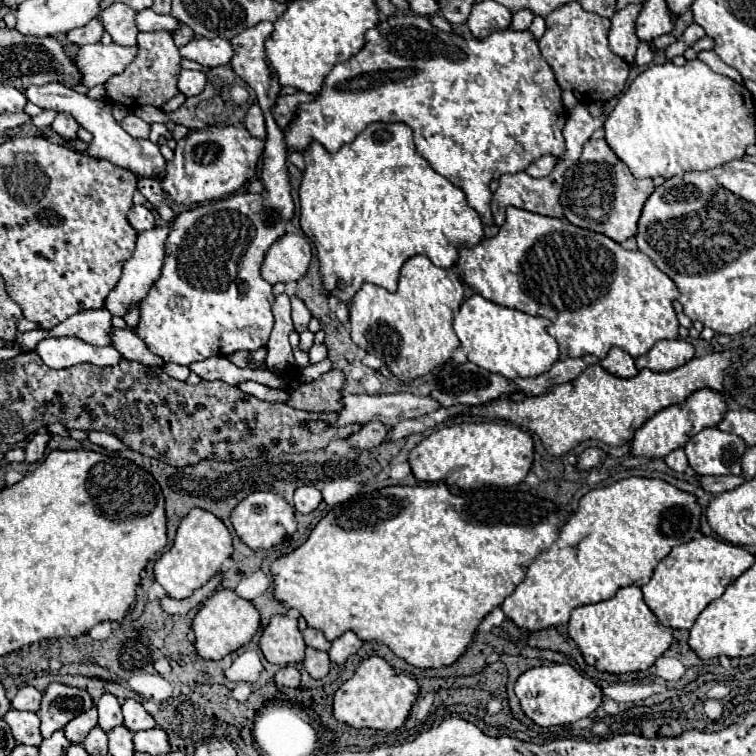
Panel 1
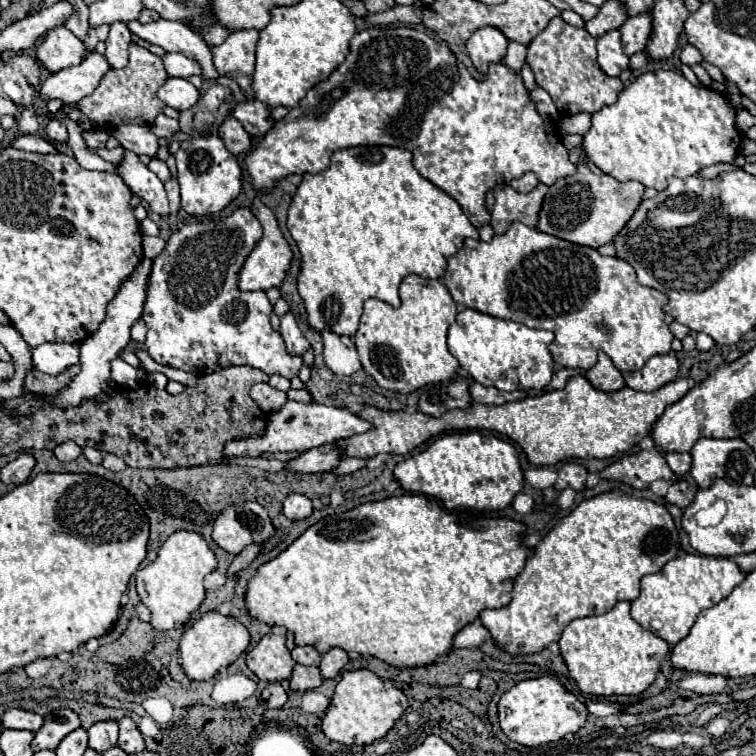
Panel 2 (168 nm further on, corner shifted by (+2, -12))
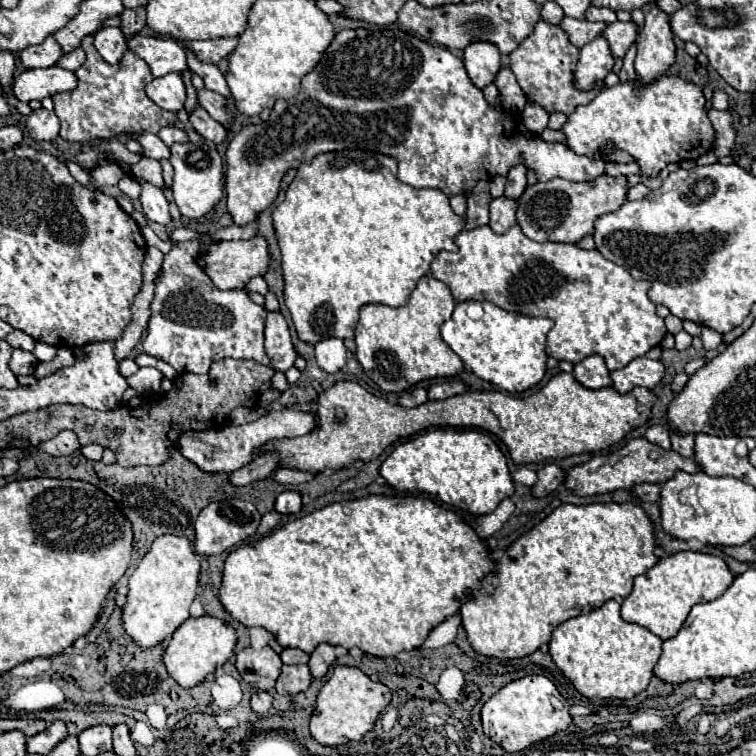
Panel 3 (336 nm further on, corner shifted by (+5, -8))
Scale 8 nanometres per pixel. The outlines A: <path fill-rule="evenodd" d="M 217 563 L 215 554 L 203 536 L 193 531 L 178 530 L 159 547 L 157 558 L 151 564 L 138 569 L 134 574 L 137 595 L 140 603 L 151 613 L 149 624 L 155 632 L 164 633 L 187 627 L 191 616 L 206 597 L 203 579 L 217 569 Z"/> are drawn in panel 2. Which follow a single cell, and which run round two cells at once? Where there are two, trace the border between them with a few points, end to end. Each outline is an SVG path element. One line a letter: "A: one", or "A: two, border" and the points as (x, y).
A: one

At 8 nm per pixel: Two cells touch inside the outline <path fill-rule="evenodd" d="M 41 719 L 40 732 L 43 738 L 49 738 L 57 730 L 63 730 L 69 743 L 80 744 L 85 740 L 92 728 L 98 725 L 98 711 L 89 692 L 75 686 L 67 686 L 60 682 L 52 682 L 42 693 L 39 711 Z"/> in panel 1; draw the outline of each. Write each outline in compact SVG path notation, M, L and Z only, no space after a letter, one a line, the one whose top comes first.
M52 682L42 693L42 701L36 714L41 719L40 732L49 738L57 730L63 730L69 721L94 706L87 690Z
M94 705L87 712L83 712L69 721L65 725L65 728L63 728L63 732L65 733L65 738L69 740L69 743L80 744L85 740L92 728L95 728L97 725L98 711L96 705Z

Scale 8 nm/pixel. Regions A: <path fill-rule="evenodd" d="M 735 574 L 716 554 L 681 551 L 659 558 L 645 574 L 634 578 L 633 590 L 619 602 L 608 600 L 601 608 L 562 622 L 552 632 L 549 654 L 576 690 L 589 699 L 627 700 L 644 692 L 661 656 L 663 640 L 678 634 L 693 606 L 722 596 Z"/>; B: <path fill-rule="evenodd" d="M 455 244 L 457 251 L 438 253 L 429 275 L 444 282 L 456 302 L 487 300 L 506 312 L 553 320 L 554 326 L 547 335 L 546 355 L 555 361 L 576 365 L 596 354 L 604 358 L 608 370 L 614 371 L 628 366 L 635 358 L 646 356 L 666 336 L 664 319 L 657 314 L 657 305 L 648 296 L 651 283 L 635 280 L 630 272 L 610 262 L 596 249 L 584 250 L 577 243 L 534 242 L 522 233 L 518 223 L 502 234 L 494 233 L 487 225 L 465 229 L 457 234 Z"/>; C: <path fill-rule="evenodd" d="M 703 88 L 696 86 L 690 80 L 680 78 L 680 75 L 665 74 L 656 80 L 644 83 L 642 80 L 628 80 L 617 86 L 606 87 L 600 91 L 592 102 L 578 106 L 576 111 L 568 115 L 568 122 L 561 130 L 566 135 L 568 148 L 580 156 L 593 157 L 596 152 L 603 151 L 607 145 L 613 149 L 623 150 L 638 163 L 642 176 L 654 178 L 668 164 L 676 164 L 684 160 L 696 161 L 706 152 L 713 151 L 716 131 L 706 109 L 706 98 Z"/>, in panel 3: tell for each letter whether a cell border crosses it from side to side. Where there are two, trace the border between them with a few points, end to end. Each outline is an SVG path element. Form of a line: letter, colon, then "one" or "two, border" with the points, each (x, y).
A: two, border (620, 602), (620, 614), (624, 619), (647, 627), (662, 640)
B: one
C: one

